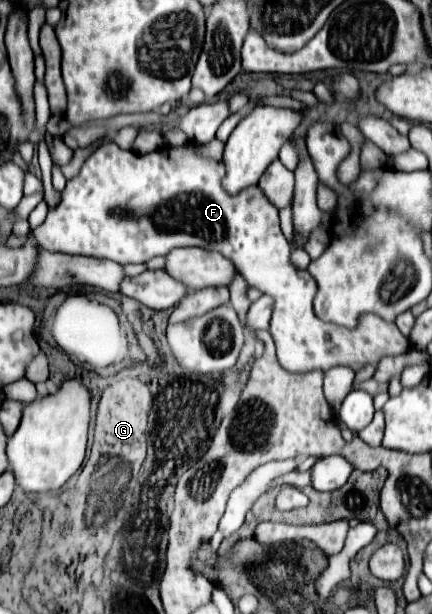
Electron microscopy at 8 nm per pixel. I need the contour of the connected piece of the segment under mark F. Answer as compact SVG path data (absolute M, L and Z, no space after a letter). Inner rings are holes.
M115 142L103 144L101 148L97 148L81 166L79 174L71 180L67 180L65 190L61 192L61 200L59 204L49 210L45 222L33 230L35 238L39 240L39 246L49 250L49 252L63 252L63 254L73 254L73 256L95 256L95 258L107 258L107 260L115 260L119 264L141 264L147 262L155 256L167 256L173 248L181 248L181 246L199 246L199 248L209 248L215 252L221 252L223 256L227 256L229 260L235 262L239 274L247 280L247 284L251 288L257 288L259 292L267 294L273 298L273 318L271 318L271 336L275 340L277 346L277 358L279 364L289 370L289 372L309 372L309 370L329 370L333 366L349 366L353 370L359 370L361 366L373 362L377 364L383 356L399 356L403 352L409 350L409 340L399 332L399 328L395 324L387 324L385 320L379 320L377 316L363 316L363 324L359 324L359 328L355 328L355 332L347 332L347 328L335 328L335 324L321 324L321 320L313 314L313 298L317 294L317 286L313 286L313 278L309 276L307 270L299 270L293 266L291 262L291 246L287 244L281 228L279 228L279 214L277 208L263 196L263 192L259 192L259 188L247 188L243 192L239 192L239 196L231 196L227 192L223 192L221 180L223 180L223 162L213 162L207 158L201 158L197 154L193 154L189 148L179 146L179 148L163 148L159 152L149 152L149 154L137 154L131 150L123 150L119 148Z

